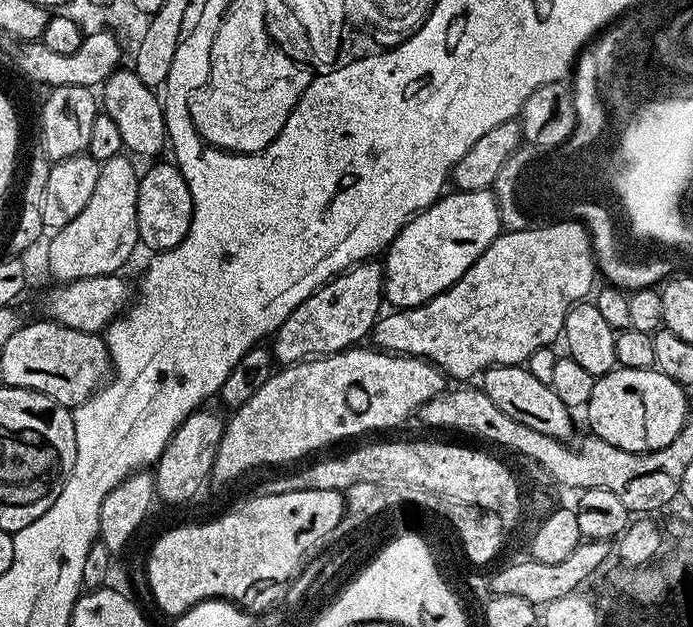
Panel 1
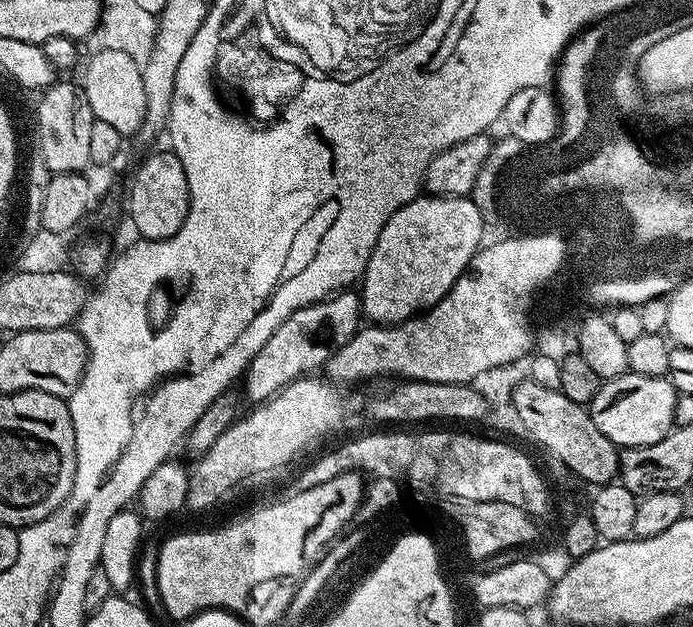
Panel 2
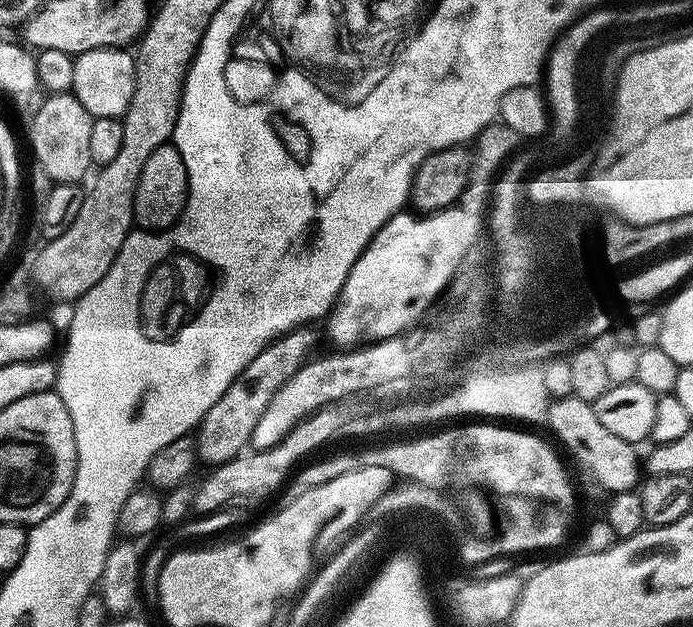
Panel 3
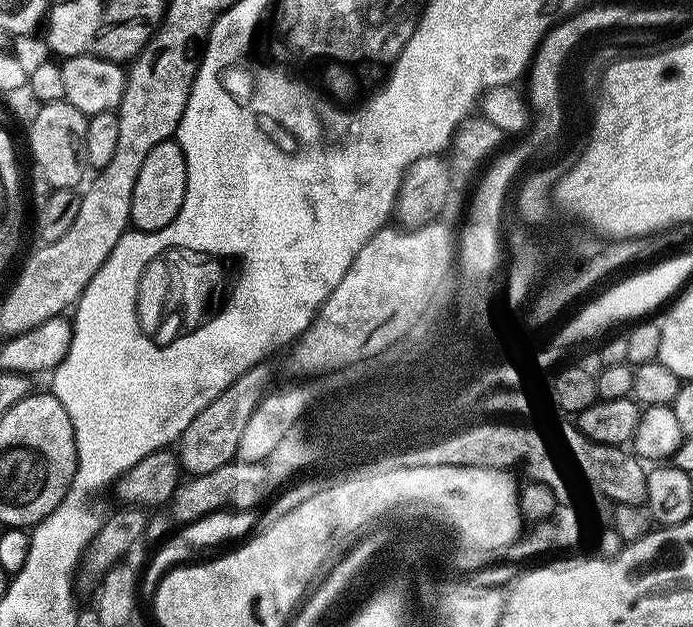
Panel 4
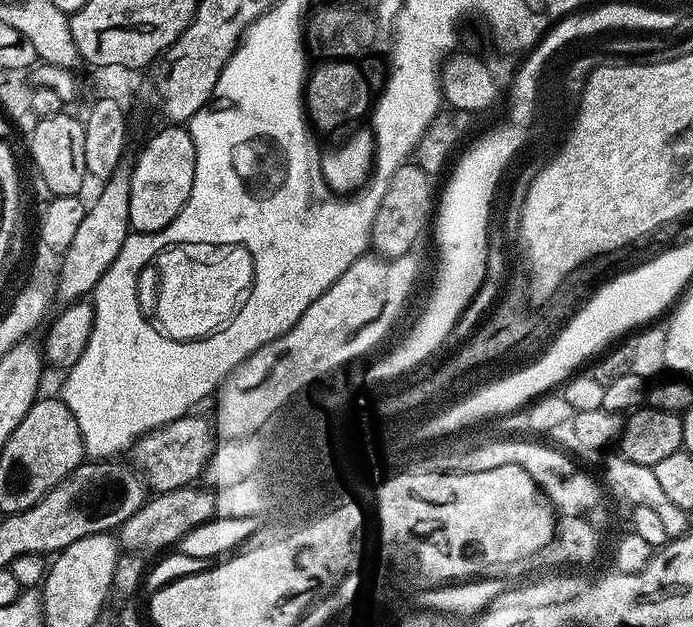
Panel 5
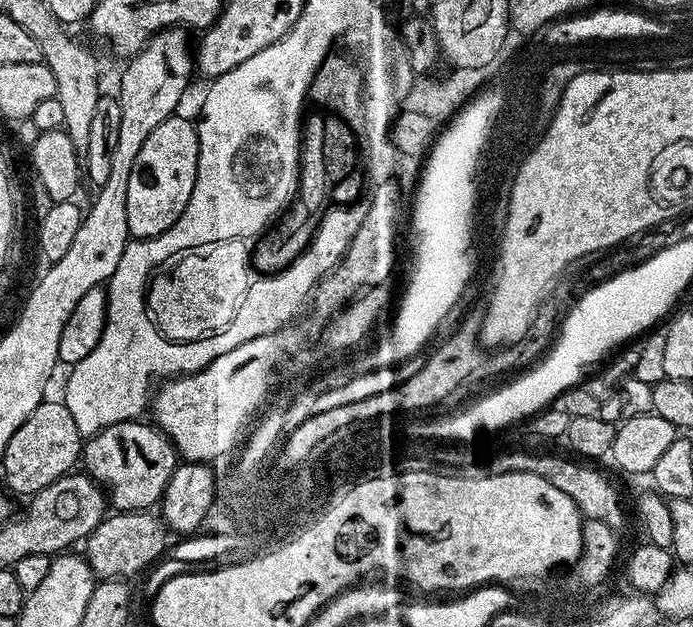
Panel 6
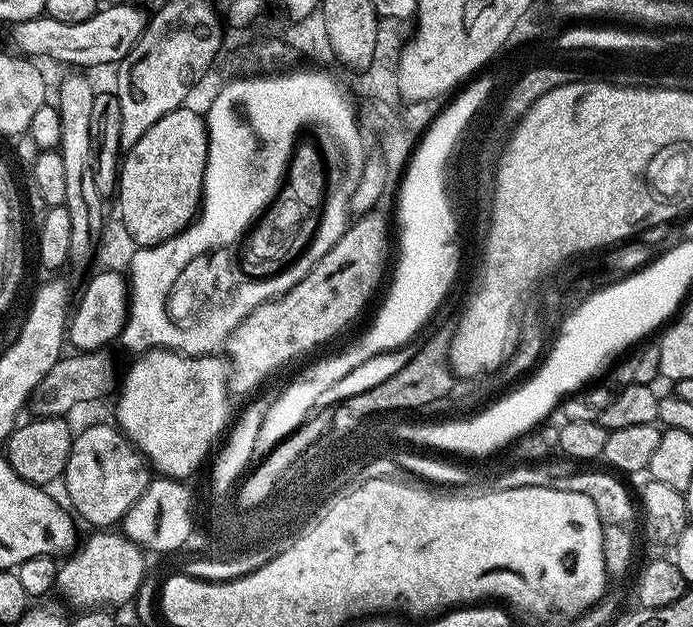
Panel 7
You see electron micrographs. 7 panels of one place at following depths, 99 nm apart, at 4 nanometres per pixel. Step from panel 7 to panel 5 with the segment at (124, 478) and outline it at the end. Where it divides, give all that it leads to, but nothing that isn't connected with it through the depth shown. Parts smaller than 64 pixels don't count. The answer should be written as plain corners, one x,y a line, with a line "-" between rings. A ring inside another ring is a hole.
195,415
180,416
177,420
172,420
161,428
144,432
133,440
130,449
132,464
141,472
139,475
143,483
153,488
153,493
189,487
201,477
201,472
208,465
212,450
218,443
218,437
211,419
203,420

